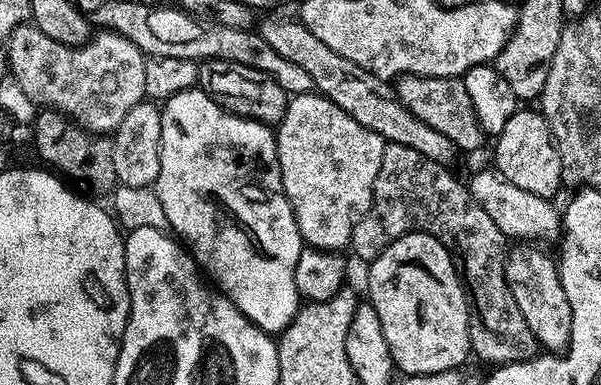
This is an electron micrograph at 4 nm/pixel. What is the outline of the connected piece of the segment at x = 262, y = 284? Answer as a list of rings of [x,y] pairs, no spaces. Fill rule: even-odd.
[[[199,89],[163,100],[160,120],[160,172],[154,190],[162,201],[169,228],[190,248],[201,272],[255,327],[269,333],[284,331],[302,306],[294,285],[294,265],[298,265],[302,240],[282,185],[273,128],[233,115]]]

